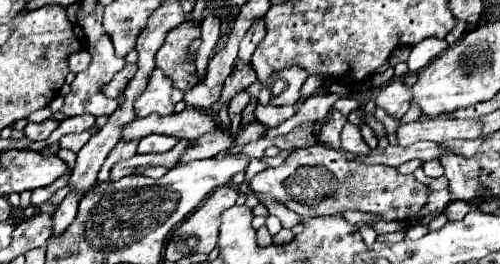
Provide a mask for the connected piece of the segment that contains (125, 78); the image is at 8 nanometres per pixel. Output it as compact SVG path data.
M125 65L107 85L103 85L101 87L101 91L103 91L103 95L105 97L109 97L109 99L119 99L119 95L125 91L125 87L127 87L127 83L129 83L129 79L135 75L135 65Z

